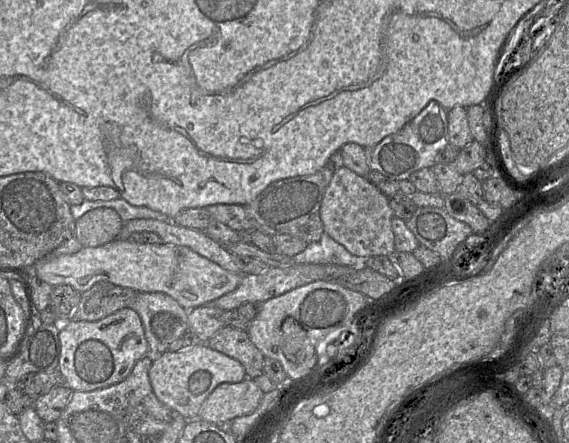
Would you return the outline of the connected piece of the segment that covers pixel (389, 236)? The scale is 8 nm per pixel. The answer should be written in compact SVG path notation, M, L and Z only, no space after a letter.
M342 166L334 172L321 202L320 217L326 232L350 254L360 260L389 256L395 251L391 220L394 217L386 197L368 177Z

